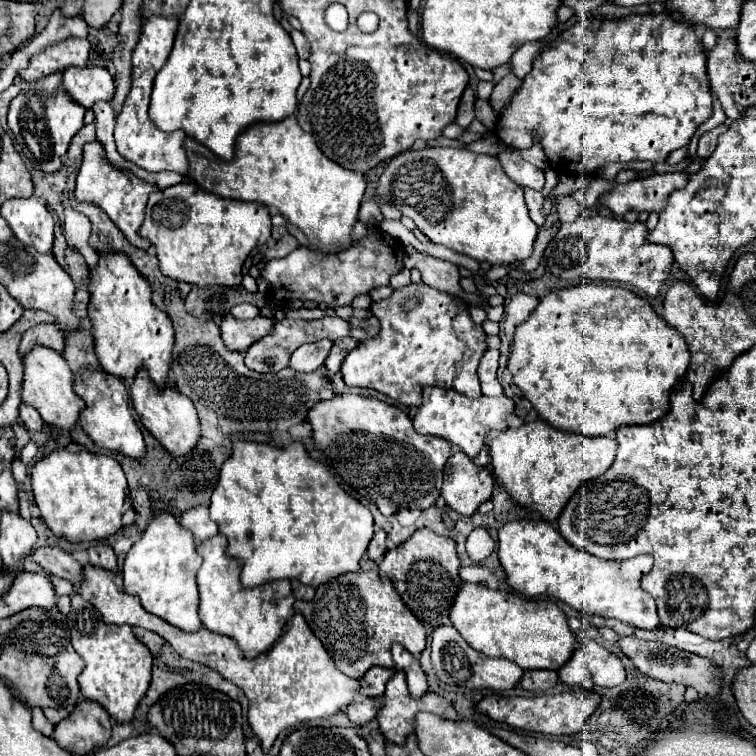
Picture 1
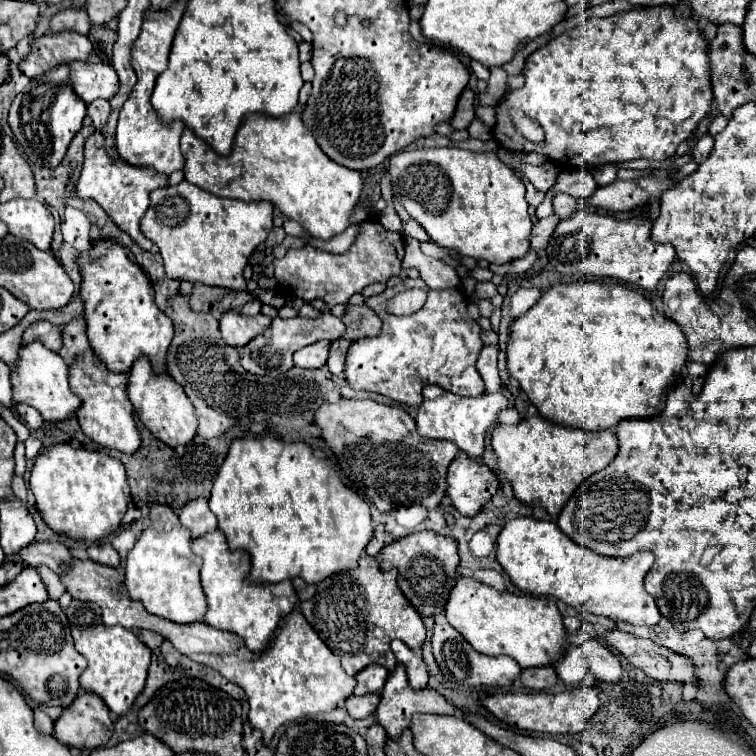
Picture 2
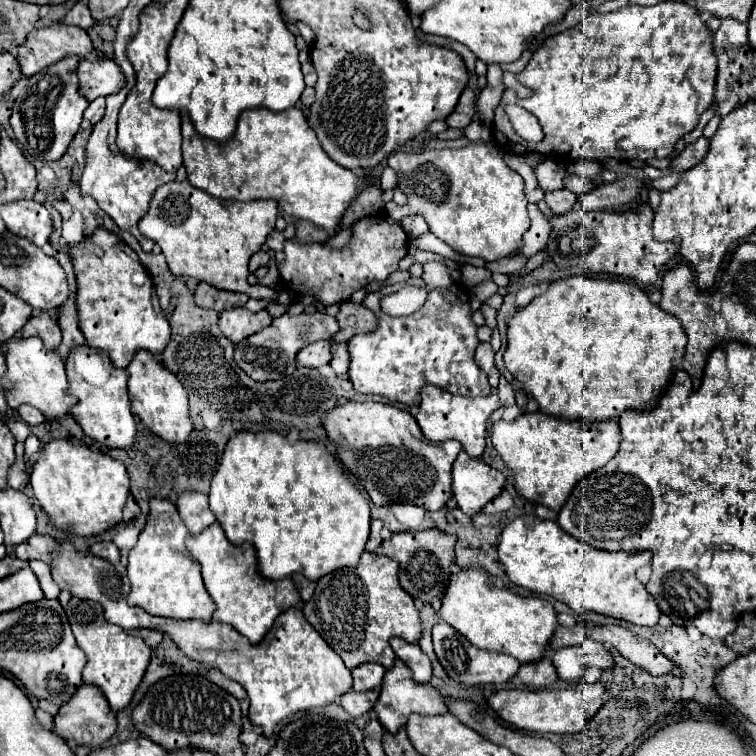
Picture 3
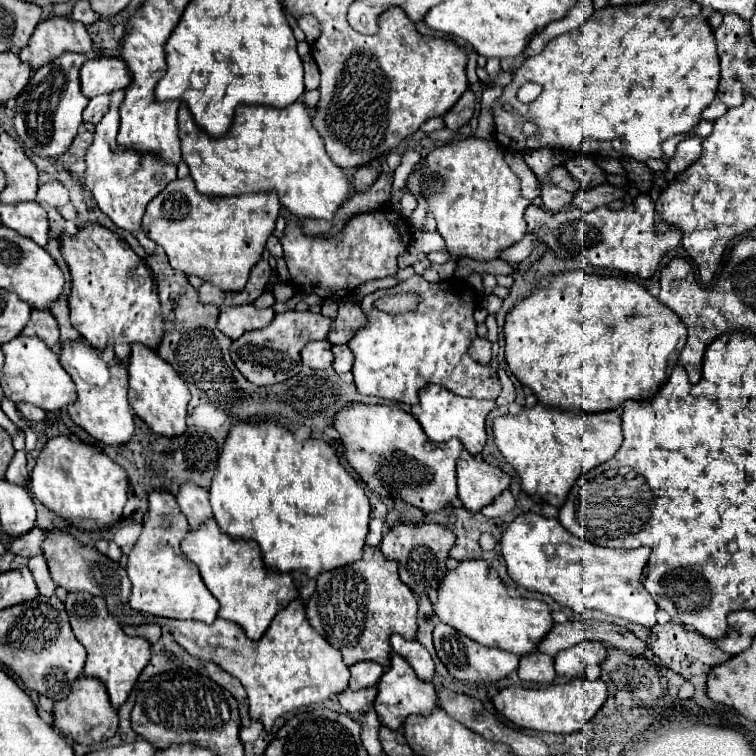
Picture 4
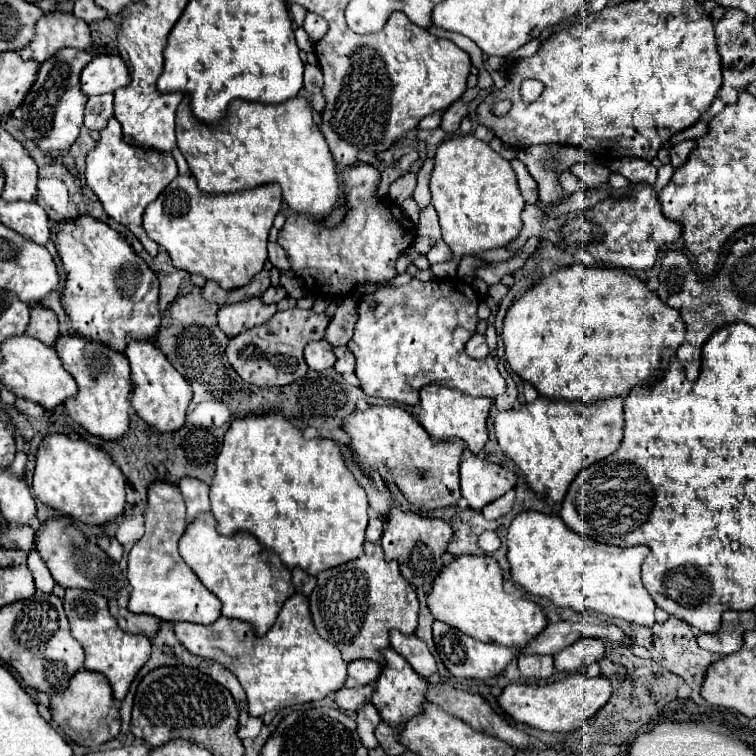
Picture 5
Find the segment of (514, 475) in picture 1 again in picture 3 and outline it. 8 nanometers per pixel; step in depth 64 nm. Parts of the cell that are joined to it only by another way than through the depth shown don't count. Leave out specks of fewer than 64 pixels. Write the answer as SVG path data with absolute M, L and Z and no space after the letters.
M526 412L516 420L498 420L492 424L492 444L504 464L514 472L516 490L526 500L538 500L552 510L560 510L572 488L590 472L604 466L618 452L618 420L582 422L548 416L544 412Z

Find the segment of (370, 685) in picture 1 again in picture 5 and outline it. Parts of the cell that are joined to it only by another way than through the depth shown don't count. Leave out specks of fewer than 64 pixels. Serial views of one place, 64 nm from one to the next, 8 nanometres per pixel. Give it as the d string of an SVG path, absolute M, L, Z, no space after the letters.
M356 660L348 664L346 688L358 688L362 684L374 684L380 676L380 664L374 660Z

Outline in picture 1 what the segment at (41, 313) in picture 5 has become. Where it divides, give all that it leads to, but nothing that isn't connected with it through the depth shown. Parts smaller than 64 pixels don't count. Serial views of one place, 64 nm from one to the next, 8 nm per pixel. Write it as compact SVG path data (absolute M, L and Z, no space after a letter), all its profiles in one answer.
M38 324L38 326L32 326L22 336L20 354L28 352L36 344L48 346L48 348L56 350L58 354L62 354L64 352L64 334L62 334L62 330L56 324Z

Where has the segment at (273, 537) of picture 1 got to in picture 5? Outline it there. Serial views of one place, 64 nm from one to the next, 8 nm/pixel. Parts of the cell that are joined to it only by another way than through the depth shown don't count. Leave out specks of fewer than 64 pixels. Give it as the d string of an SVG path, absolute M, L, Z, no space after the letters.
M280 412L264 416L236 418L224 434L222 450L216 458L216 472L210 484L212 514L220 534L248 530L266 548L274 550L286 568L302 568L316 576L322 570L340 566L362 556L364 532L368 524L368 498L364 488L346 468L346 460L334 440L306 440L302 432Z

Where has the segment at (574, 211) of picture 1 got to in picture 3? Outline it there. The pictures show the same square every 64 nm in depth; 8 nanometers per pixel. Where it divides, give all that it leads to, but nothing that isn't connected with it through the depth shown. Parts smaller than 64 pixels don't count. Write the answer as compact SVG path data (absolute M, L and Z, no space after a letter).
M552 190L544 194L544 202L552 210L552 214L566 214L576 204L576 194L568 190Z

